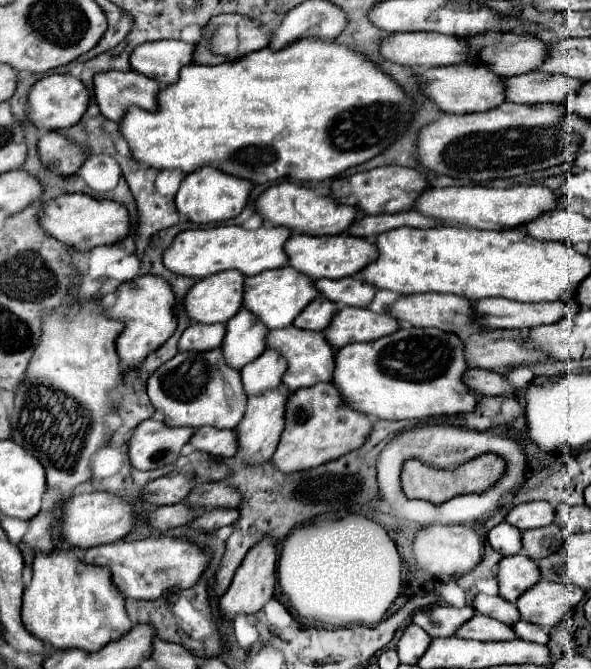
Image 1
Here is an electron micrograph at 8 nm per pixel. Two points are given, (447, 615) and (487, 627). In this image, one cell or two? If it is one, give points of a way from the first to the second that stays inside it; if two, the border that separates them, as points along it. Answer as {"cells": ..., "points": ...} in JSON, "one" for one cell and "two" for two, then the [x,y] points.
{"cells":"two","points":[[454,635],[458,631],[458,628],[462,626],[463,623],[468,622],[470,618],[474,617],[475,613]]}

